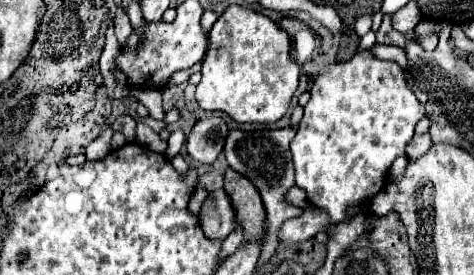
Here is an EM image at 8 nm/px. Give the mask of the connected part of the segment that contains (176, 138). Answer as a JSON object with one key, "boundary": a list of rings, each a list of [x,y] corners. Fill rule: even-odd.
{"boundary":[[[176,130],[168,139],[168,149],[166,150],[166,157],[173,158],[180,153],[184,142],[186,141],[185,134],[182,130]]]}

